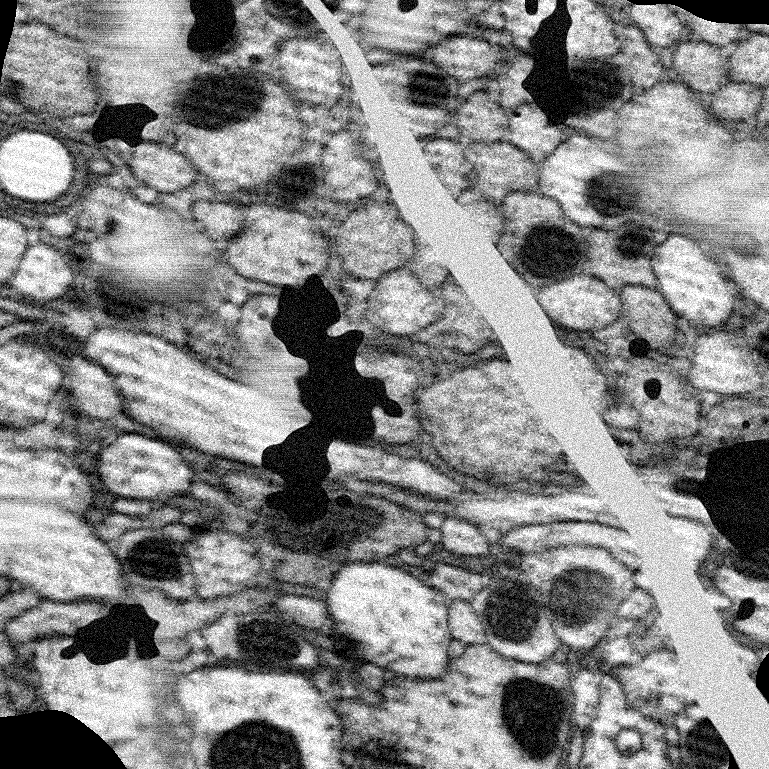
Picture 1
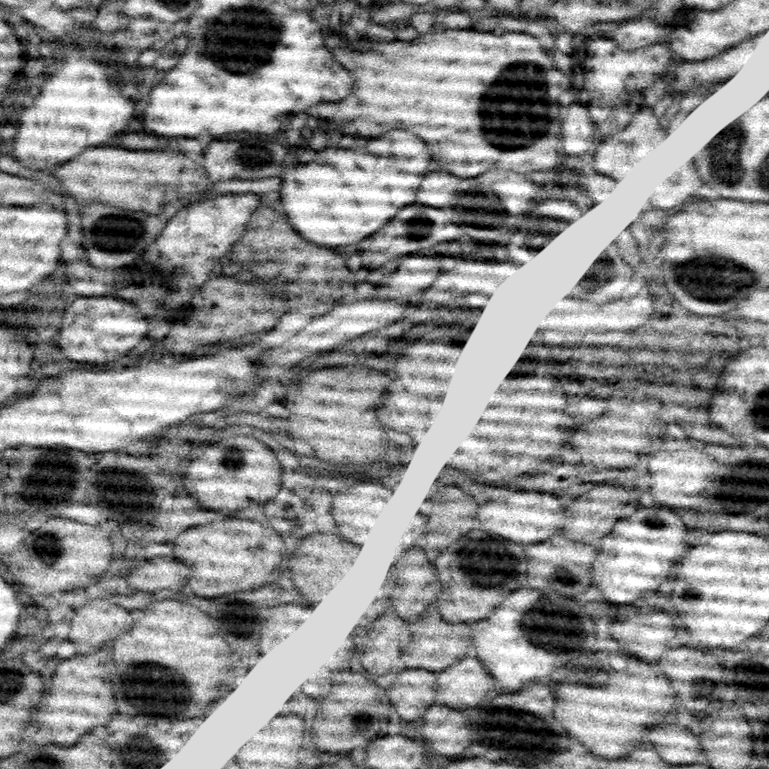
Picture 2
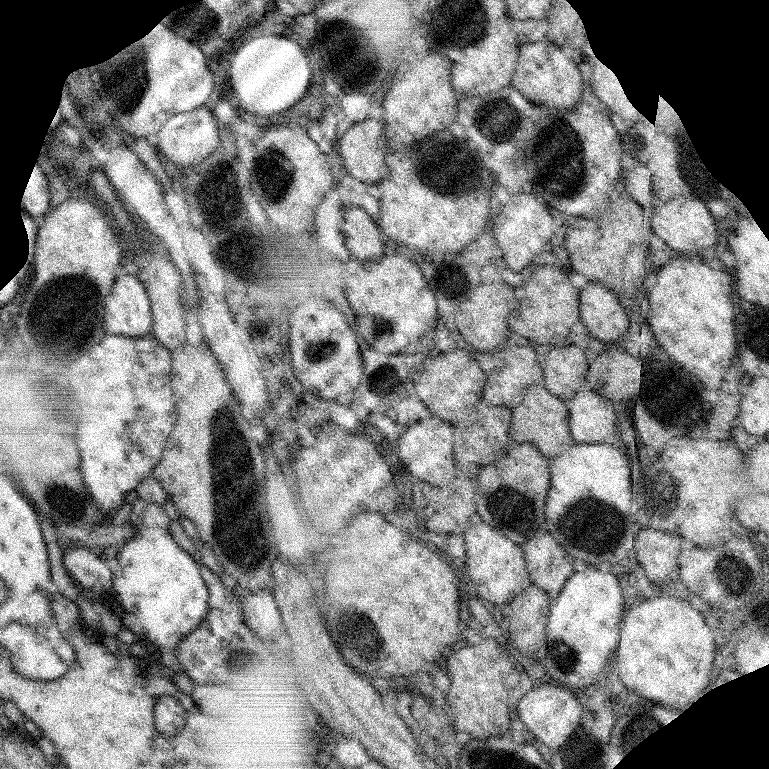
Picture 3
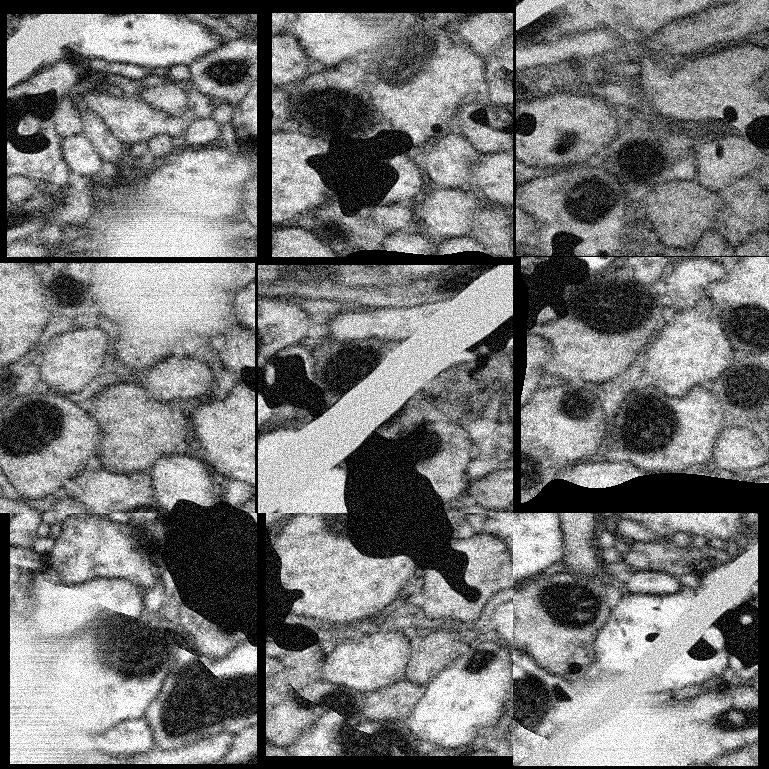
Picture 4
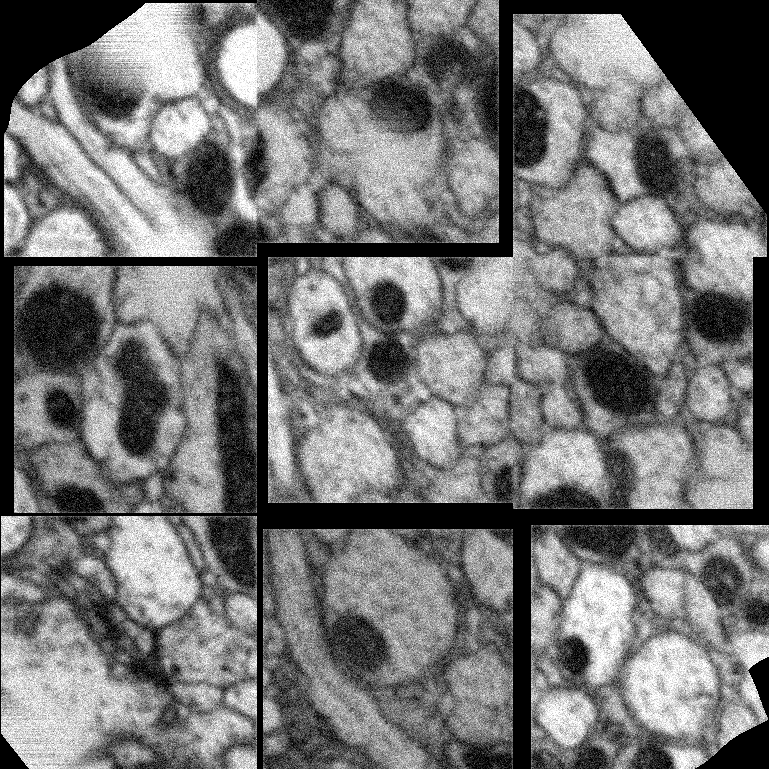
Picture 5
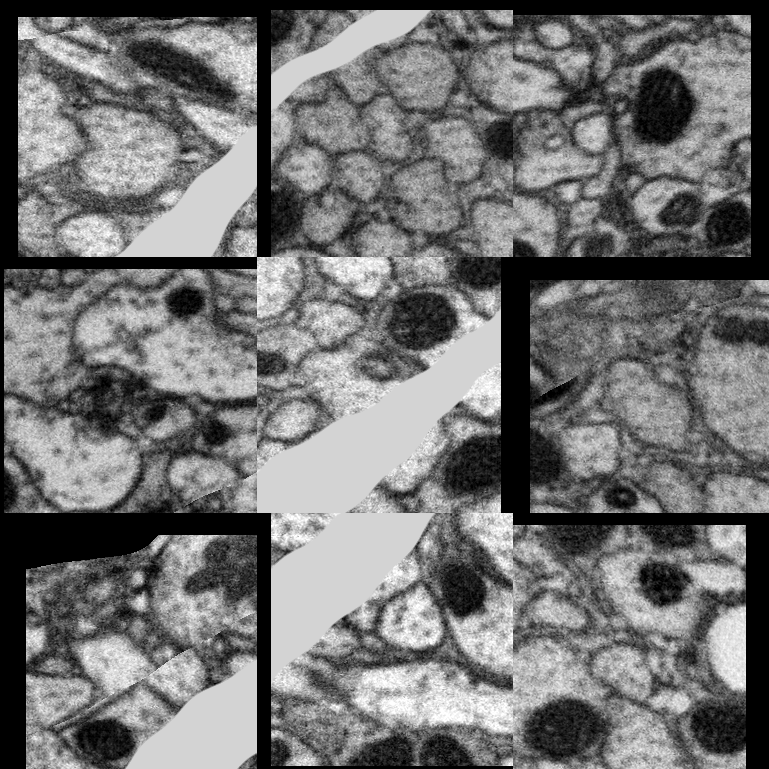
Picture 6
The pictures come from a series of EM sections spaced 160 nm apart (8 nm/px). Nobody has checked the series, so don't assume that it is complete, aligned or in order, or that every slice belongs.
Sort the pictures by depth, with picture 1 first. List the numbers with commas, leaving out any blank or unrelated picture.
1, 2, 6, 3, 5, 4

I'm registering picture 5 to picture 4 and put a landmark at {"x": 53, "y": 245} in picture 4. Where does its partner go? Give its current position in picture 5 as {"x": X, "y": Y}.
{"x": 305, "y": 633}

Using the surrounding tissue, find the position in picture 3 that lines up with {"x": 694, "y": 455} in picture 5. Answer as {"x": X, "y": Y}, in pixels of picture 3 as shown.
{"x": 742, "y": 474}

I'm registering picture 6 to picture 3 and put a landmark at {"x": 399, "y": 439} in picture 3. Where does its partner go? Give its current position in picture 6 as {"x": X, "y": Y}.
{"x": 118, "y": 221}

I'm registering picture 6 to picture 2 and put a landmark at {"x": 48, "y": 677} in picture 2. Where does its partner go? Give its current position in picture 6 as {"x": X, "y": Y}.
{"x": 677, "y": 724}

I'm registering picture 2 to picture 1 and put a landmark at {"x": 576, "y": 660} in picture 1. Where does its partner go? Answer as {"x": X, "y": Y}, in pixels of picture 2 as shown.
{"x": 561, "y": 170}

